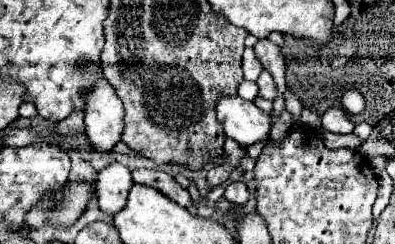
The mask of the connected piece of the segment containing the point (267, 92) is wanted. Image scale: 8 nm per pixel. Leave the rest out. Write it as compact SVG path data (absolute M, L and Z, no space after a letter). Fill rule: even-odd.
M262 72L260 76L258 76L258 80L256 80L256 84L258 84L258 96L262 96L262 98L266 98L266 100L274 100L274 96L276 96L276 84L274 84L274 78L272 78L272 74L270 72Z

